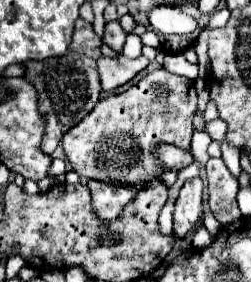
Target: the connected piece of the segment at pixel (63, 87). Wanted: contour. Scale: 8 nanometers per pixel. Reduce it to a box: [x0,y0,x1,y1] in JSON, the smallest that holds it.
[25,20,101,154]

